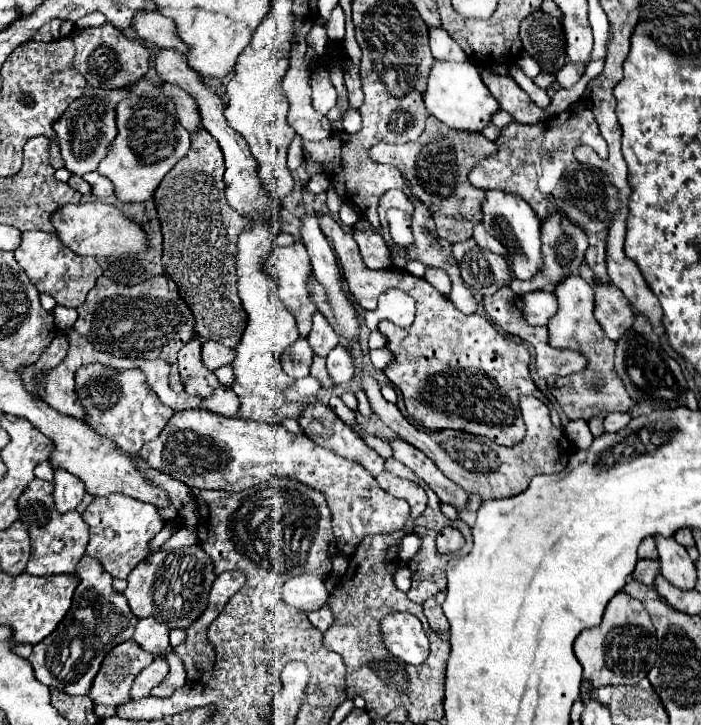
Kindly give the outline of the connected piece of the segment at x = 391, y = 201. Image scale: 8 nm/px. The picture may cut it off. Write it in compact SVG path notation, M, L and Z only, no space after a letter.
M399 189L387 191L387 193L381 197L381 201L379 201L379 217L381 217L383 233L385 233L385 229L389 229L389 223L387 223L385 213L387 213L387 209L391 209L391 207L397 207L397 209L405 211L407 215L413 215L413 209L415 209L413 203L411 203L411 199L409 199L403 191L399 191Z

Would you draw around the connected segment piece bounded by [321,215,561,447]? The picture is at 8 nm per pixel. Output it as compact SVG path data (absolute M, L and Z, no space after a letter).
M321 215L321 231L325 237L329 237L335 249L343 279L347 281L355 303L367 311L373 311L379 295L389 289L401 289L417 303L417 315L411 327L401 329L391 321L379 323L379 331L387 339L387 349L393 353L391 363L385 367L385 375L403 393L407 413L413 419L431 431L457 429L511 447L525 437L519 397L533 395L549 407L553 425L561 427L559 413L535 387L529 375L531 357L521 343L515 343L497 333L497 329L485 317L477 313L461 313L425 279L413 277L407 271L393 267L371 271L363 263L353 235L345 231L331 215Z

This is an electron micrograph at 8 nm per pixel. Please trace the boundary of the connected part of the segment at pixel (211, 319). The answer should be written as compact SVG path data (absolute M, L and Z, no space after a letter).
M205 131L191 133L191 149L189 153L163 177L161 185L155 191L155 207L157 217L161 221L163 233L163 259L161 265L165 275L179 287L179 295L189 305L195 317L195 333L201 339L213 339L223 343L229 349L235 349L243 337L243 329L247 327L247 313L237 295L237 239L243 231L247 231L253 223L229 209L225 199L225 183L223 183L223 153L217 141Z

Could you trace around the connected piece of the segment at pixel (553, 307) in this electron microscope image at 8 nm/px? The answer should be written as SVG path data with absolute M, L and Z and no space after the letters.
M531 291L521 297L523 317L529 325L547 325L557 311L557 299L551 291Z

